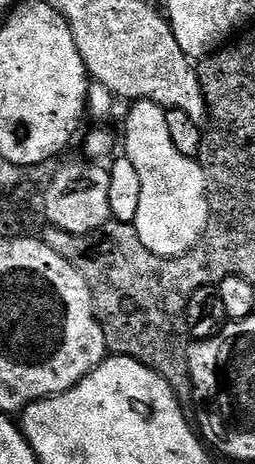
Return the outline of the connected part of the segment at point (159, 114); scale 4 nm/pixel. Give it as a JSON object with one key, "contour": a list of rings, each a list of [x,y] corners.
{"contour":[[[139,99],[132,104],[133,107],[129,111],[129,116],[125,119],[125,151],[123,151],[124,158],[129,159],[131,164],[135,165],[138,170],[140,180],[140,196],[139,209],[135,226],[139,233],[139,241],[143,241],[143,245],[147,245],[147,249],[151,249],[151,253],[162,255],[168,259],[174,259],[177,255],[182,255],[190,251],[192,247],[201,239],[203,229],[209,220],[209,197],[205,193],[205,174],[201,168],[200,162],[191,157],[183,157],[183,153],[179,153],[179,149],[175,149],[175,144],[171,142],[171,132],[167,129],[167,117],[165,116],[166,108],[160,107],[157,103],[152,103],[149,99]]]}

